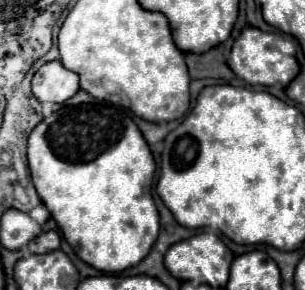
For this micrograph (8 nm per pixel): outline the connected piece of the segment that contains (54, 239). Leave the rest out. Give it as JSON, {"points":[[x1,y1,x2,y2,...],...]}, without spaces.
{"points":[[56,231,42,233,32,243,28,243,30,253,50,253,50,251,56,251,58,247,60,247,60,235]]}

